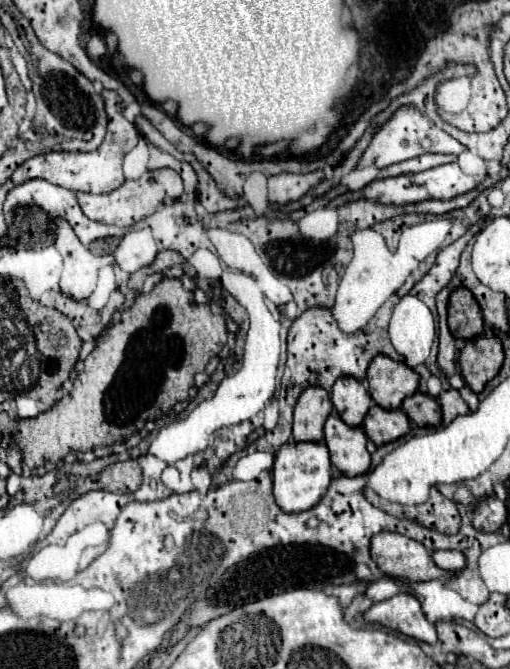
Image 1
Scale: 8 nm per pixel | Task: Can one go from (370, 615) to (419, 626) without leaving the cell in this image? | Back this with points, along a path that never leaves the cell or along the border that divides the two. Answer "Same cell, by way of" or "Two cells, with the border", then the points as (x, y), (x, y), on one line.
Same cell, by way of (413, 621)

